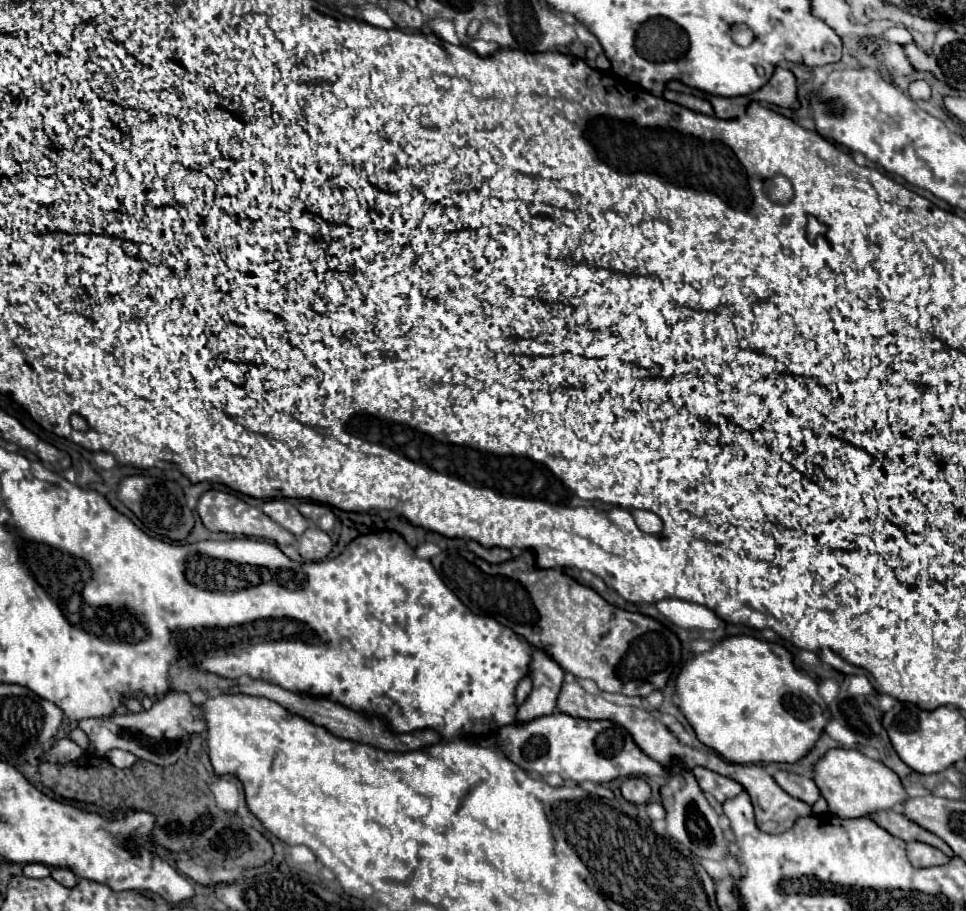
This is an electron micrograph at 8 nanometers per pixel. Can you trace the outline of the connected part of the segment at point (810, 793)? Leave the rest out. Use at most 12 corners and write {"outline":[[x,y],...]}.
{"outline":[[777,770],[773,780],[791,796],[813,804],[819,788],[813,780]]}

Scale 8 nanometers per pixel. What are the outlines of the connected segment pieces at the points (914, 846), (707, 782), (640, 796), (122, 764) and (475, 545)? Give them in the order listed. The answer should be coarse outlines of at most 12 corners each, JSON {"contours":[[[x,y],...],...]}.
{"contours":[[[923,842],[907,844],[907,858],[917,868],[941,866],[947,854]],[[693,770],[699,788],[721,804],[743,792],[739,782],[711,770]],[[627,778],[621,794],[633,804],[647,804],[651,788],[643,778]],[[113,748],[107,758],[117,768],[129,768],[137,762],[131,752]],[[467,542],[479,558],[499,564],[511,558],[509,550],[483,548],[479,542]]]}

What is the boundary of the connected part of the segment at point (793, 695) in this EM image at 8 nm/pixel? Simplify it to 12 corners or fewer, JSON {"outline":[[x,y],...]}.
{"outline":[[725,638],[677,698],[735,764],[795,764],[831,720],[779,644]]}

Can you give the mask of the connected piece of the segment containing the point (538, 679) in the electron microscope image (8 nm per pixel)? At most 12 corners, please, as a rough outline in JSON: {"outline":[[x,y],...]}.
{"outline":[[533,650],[533,690],[519,706],[519,722],[551,714],[563,686],[563,668]]}

